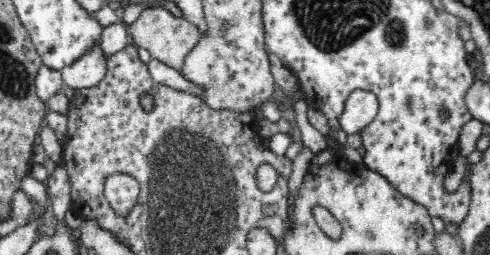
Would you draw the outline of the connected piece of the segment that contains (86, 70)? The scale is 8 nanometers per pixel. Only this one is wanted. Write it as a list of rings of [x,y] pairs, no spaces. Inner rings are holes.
[[[101,50],[91,51],[86,58],[61,71],[64,86],[74,91],[90,89],[103,78],[105,54]]]

